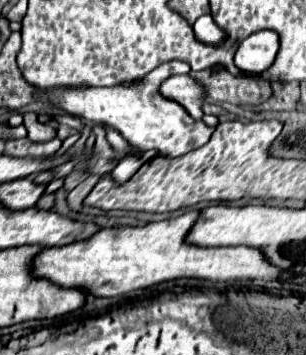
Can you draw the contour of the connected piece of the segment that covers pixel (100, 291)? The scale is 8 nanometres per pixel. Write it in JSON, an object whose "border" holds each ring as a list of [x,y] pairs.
{"border":[[[189,210],[183,216],[177,216],[173,220],[161,220],[147,226],[135,226],[135,228],[103,228],[91,240],[81,240],[63,248],[43,248],[41,254],[35,258],[33,272],[35,276],[49,278],[51,282],[65,286],[65,288],[83,288],[91,296],[121,296],[131,290],[149,288],[167,280],[177,278],[199,278],[199,280],[213,280],[213,282],[225,282],[225,280],[275,280],[285,282],[285,270],[271,264],[269,258],[259,250],[251,246],[227,246],[227,248],[203,248],[187,242],[187,236],[191,228],[195,226],[195,220],[199,218],[197,210]]]}

